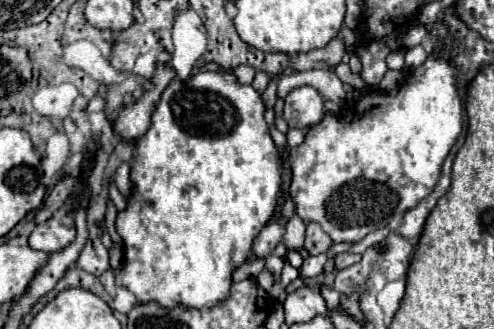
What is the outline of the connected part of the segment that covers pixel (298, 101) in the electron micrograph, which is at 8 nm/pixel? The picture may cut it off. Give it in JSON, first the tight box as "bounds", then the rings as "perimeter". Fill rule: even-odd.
{"bounds":[284,87,324,129],"perimeter":[[[296,87],[284,99],[284,119],[290,129],[308,129],[322,121],[324,101],[314,87]]]}

